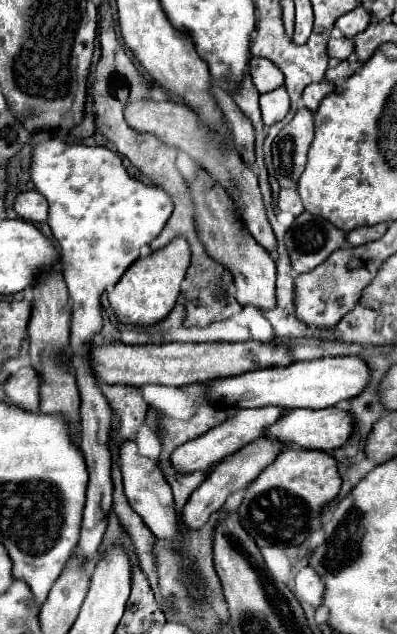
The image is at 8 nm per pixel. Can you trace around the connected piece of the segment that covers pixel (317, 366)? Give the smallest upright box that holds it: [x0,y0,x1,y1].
[210,355,372,409]

